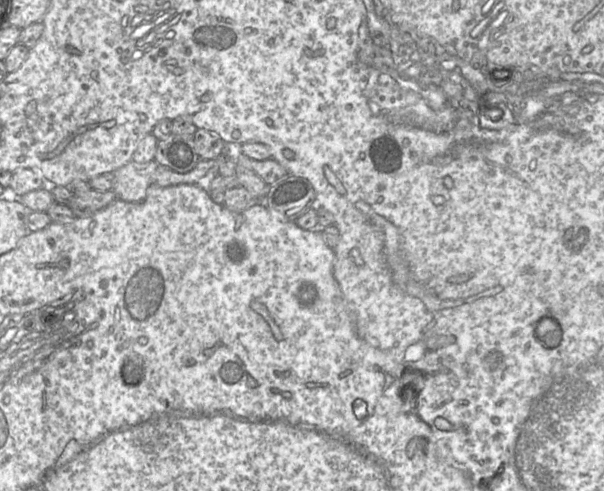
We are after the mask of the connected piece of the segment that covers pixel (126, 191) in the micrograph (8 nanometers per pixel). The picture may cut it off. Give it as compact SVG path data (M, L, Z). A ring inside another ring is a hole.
M218 159L200 160L188 173L178 173L155 160L146 164L132 161L113 173L113 192L125 202L140 202L150 187L170 187L180 184L197 184L207 172L219 165Z

